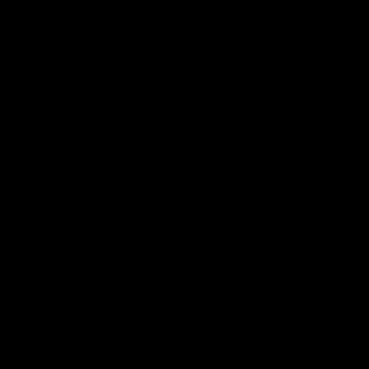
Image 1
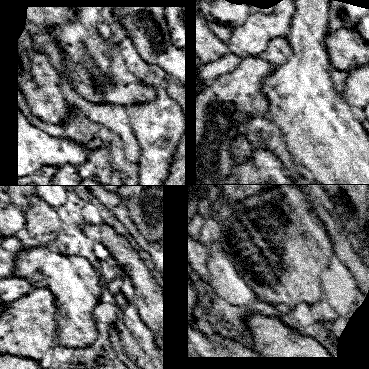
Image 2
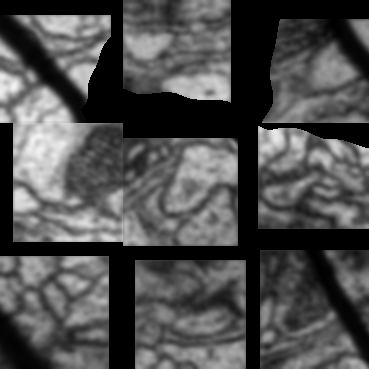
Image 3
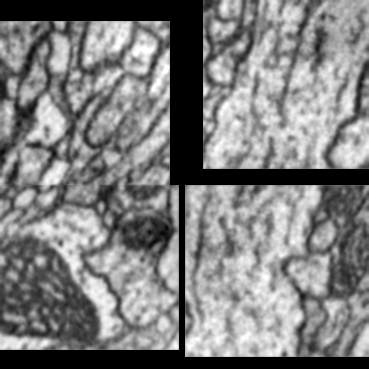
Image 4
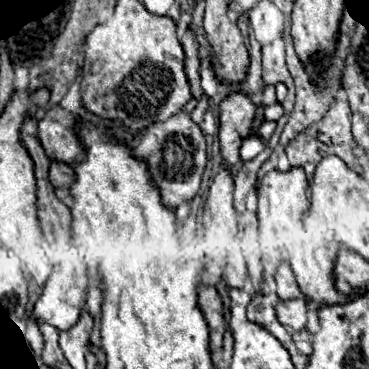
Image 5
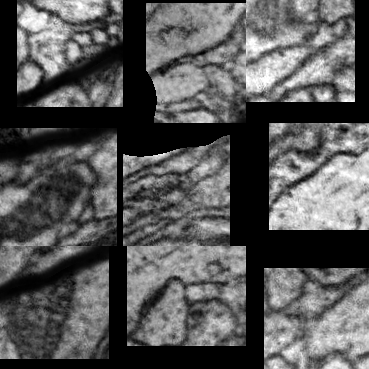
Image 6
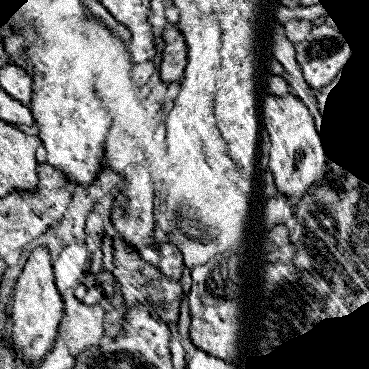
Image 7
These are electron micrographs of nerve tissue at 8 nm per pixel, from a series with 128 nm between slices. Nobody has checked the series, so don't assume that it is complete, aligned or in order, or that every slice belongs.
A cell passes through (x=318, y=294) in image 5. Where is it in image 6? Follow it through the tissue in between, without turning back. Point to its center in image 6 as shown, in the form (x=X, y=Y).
(x=209, y=324)

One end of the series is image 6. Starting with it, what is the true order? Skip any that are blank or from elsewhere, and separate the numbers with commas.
6, 2, 3, 5, 7, 4

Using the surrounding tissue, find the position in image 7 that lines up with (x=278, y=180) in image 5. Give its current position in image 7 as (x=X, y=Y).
(x=87, y=194)

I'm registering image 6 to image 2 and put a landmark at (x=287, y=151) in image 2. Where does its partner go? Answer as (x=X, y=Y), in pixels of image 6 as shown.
(x=303, y=315)

